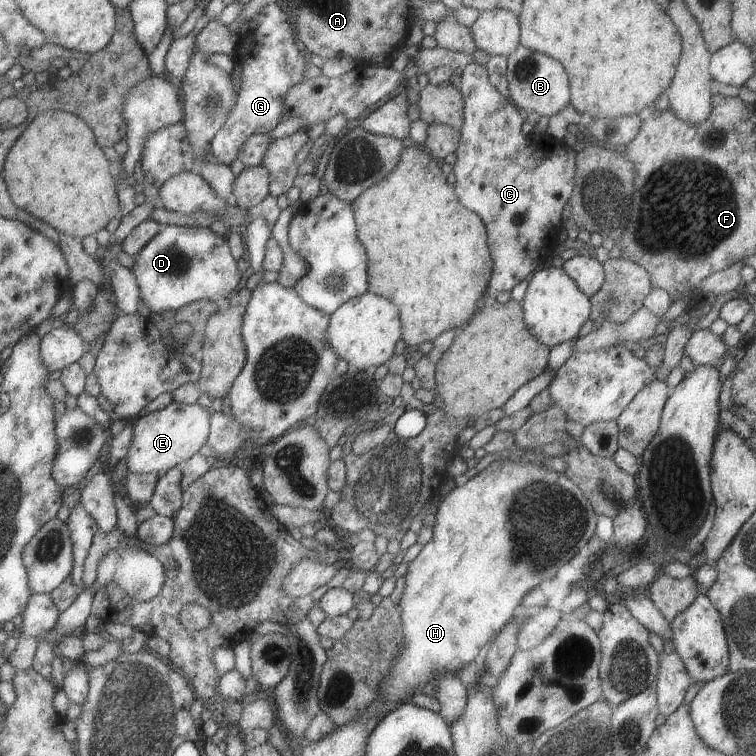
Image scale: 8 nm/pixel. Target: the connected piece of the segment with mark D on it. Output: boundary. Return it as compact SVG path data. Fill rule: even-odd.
M167 225L135 257L132 270L138 277L145 304L160 314L202 300L220 302L231 297L247 277L242 275L229 238L220 236L212 227L184 225Z

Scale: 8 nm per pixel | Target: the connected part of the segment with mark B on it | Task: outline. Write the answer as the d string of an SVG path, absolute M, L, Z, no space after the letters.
M521 44L518 45L507 58L507 81L509 97L528 113L534 111L540 116L554 116L570 105L570 80L562 64L550 55L546 56Z

